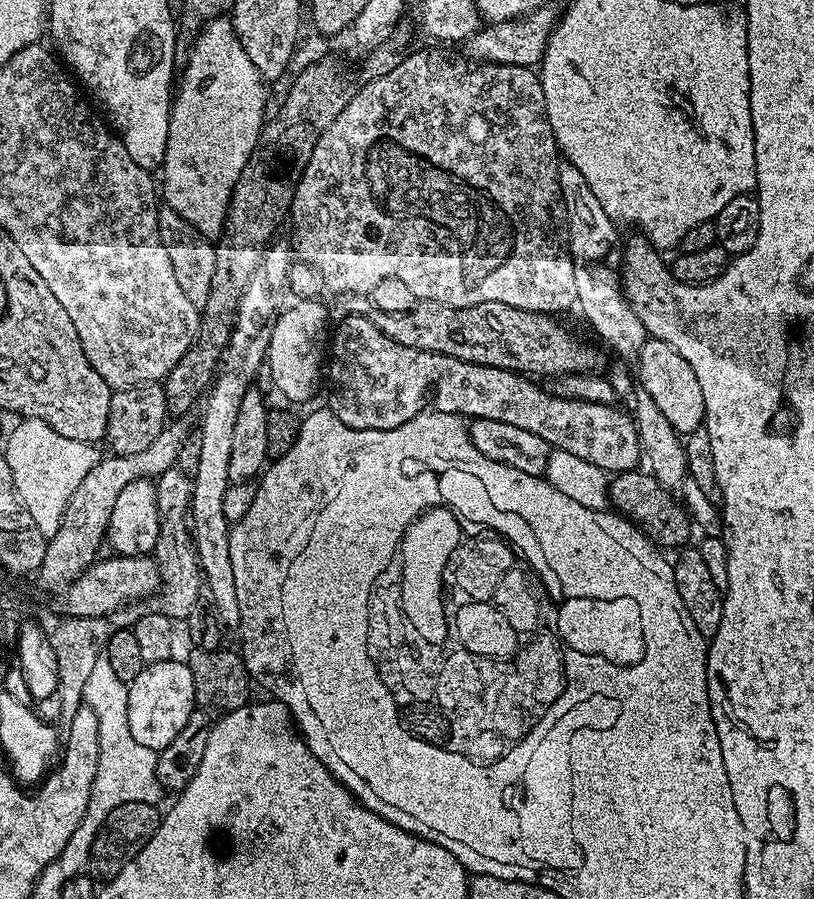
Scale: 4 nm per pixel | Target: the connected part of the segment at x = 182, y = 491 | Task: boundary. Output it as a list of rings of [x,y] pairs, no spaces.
[[[179,466],[166,470],[155,477],[158,514],[160,515],[160,533],[154,559],[160,565],[162,587],[154,600],[155,609],[166,614],[173,621],[185,621],[196,603],[202,598],[202,573],[200,560],[196,556],[196,546],[190,527],[190,509],[192,506],[192,478]]]

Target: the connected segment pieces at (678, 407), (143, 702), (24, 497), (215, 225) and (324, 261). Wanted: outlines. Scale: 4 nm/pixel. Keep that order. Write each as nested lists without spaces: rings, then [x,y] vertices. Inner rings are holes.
[[[648,339],[646,346],[636,355],[634,361],[639,387],[644,388],[650,398],[662,410],[663,416],[670,421],[670,426],[681,434],[687,434],[698,430],[704,422],[704,403],[702,402],[702,390],[698,390],[698,374],[690,370],[690,362],[678,354],[674,346],[661,340]]]
[[[163,660],[157,664],[145,664],[144,669],[134,678],[134,682],[128,685],[128,721],[130,722],[130,734],[138,738],[138,742],[147,748],[157,750],[170,746],[174,742],[174,734],[186,726],[186,718],[197,707],[194,694],[194,678],[190,674],[187,663],[184,660]]]
[[[24,418],[17,424],[20,425],[9,434],[8,445],[2,448],[2,455],[10,466],[21,506],[30,514],[30,518],[34,518],[38,530],[42,530],[46,538],[51,538],[62,522],[62,514],[66,510],[66,502],[70,502],[70,494],[78,490],[82,478],[86,478],[86,474],[90,474],[95,466],[97,449],[86,442],[74,442],[74,438],[62,438],[58,430],[41,420]]]
[[[217,18],[205,24],[195,40],[196,45],[188,56],[188,65],[185,66],[184,73],[183,68],[179,73],[178,87],[172,101],[166,154],[162,165],[162,200],[167,207],[186,218],[186,222],[190,222],[190,226],[194,226],[200,235],[216,238],[224,231],[224,219],[228,216],[232,191],[258,142],[260,130],[266,123],[266,81],[258,74],[254,62],[250,62],[246,50],[240,45],[236,31],[232,29],[231,19]]]
[[[409,51],[405,55],[404,61],[398,66],[394,66],[394,70],[390,70],[390,74],[382,74],[378,78],[361,83],[357,87],[356,93],[350,98],[350,102],[346,102],[342,114],[338,114],[338,118],[334,118],[334,122],[330,122],[330,126],[326,126],[326,130],[318,138],[318,146],[314,146],[314,154],[310,158],[310,162],[306,162],[306,170],[298,182],[296,193],[292,199],[292,210],[290,213],[290,224],[292,220],[292,240],[290,239],[290,244],[294,249],[295,255],[303,263],[314,266],[318,270],[318,274],[322,274],[324,287],[329,293],[356,292],[352,294],[371,294],[374,286],[378,286],[378,282],[382,282],[382,278],[398,278],[401,282],[406,282],[406,286],[410,286],[410,290],[414,290],[417,301],[429,300],[430,302],[438,302],[442,306],[450,306],[451,308],[478,306],[482,302],[502,302],[506,306],[514,306],[518,310],[526,310],[527,312],[557,314],[556,312],[564,312],[567,308],[575,309],[577,307],[576,295],[578,294],[578,285],[574,283],[574,262],[570,254],[568,215],[566,214],[566,206],[564,205],[562,186],[558,182],[562,153],[557,148],[556,139],[550,130],[550,122],[546,114],[544,91],[540,85],[539,75],[532,68],[523,68],[522,66],[514,66],[513,64],[486,64],[480,62],[475,66],[468,67],[472,68],[463,68],[460,64],[451,64],[440,52]]]

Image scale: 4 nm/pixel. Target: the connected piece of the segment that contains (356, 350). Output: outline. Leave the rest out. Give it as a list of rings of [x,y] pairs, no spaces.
[[[348,314],[337,328],[335,325],[330,336],[330,355],[326,360],[326,404],[339,420],[346,422],[346,426],[358,430],[390,430],[410,422],[410,418],[420,412],[445,412],[478,420],[494,418],[494,422],[506,422],[510,426],[518,426],[518,430],[530,430],[530,434],[538,434],[538,438],[551,444],[553,449],[561,448],[566,450],[566,454],[586,458],[586,462],[594,462],[594,466],[609,474],[631,472],[639,465],[636,464],[639,460],[641,463],[640,435],[635,420],[625,409],[623,412],[620,406],[568,400],[528,380],[531,379],[527,375],[505,368],[491,368],[446,354],[414,350],[414,346],[402,346],[402,342],[386,338],[386,334],[382,334],[382,330],[378,330],[367,315]]]

